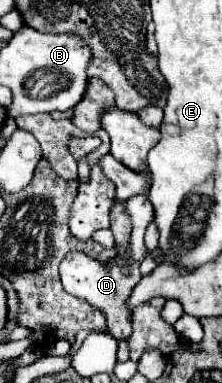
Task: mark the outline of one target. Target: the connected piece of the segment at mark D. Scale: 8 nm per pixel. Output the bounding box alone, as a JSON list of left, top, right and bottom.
[60,197,152,341]

